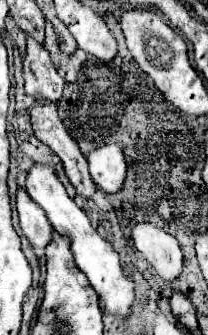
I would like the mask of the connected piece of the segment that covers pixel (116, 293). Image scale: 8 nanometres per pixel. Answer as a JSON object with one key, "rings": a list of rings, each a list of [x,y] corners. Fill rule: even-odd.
{"rings":[[[35,162],[27,176],[25,176],[25,190],[27,194],[45,210],[51,226],[61,232],[63,236],[71,238],[71,250],[75,256],[75,262],[79,264],[79,270],[83,270],[89,278],[89,282],[93,284],[93,288],[97,290],[99,298],[105,304],[105,310],[109,314],[117,314],[117,316],[129,316],[131,308],[133,308],[133,298],[135,298],[135,284],[129,276],[123,274],[123,268],[119,264],[119,256],[115,254],[115,250],[111,248],[111,244],[107,240],[103,240],[95,228],[91,226],[87,214],[67,196],[65,186],[61,184],[55,166],[53,164],[43,164],[43,162]]]}

